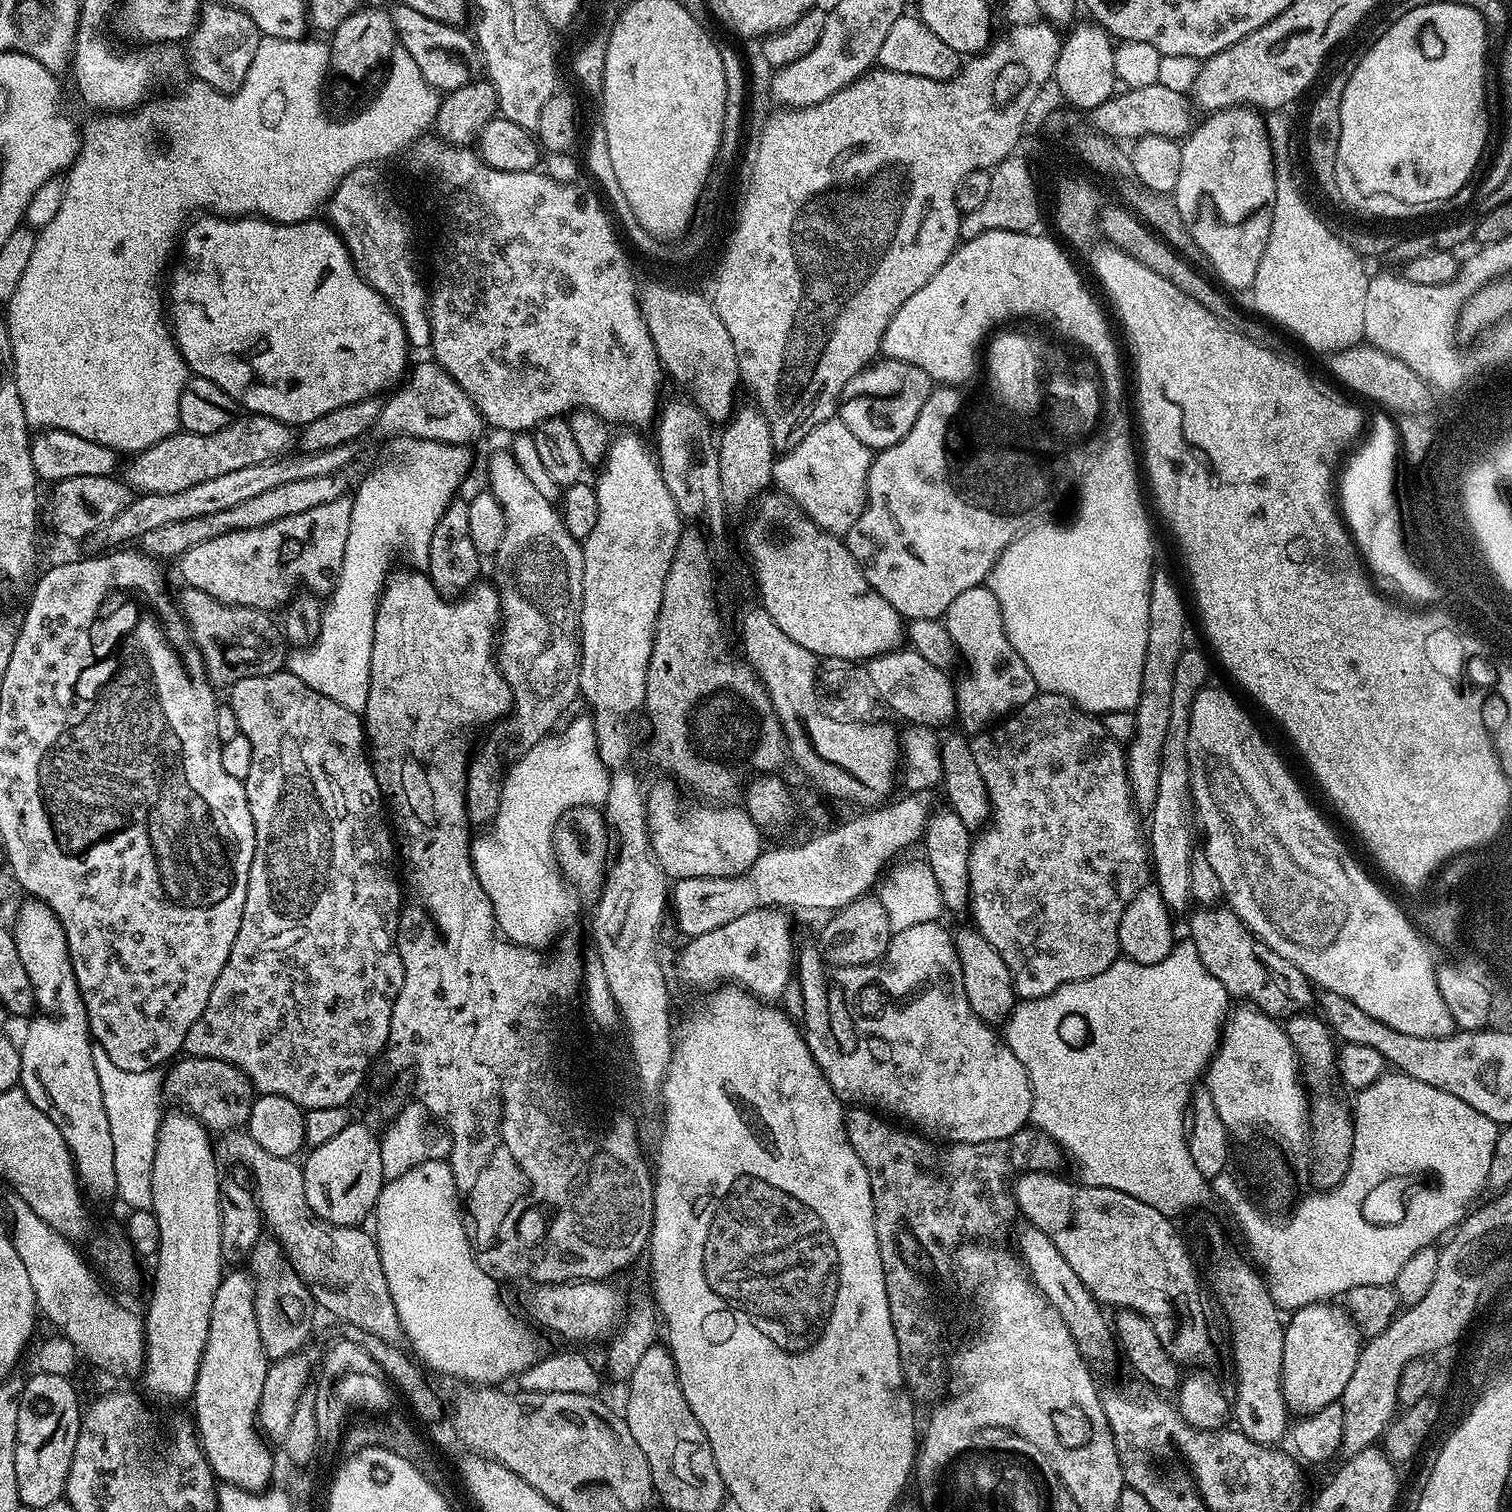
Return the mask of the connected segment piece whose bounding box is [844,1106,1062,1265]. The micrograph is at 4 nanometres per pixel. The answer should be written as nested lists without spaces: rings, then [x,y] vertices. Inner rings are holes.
[[[864,1106],[849,1107],[844,1117],[846,1138],[870,1178],[876,1237],[882,1258],[896,1256],[888,1252],[892,1246],[884,1238],[918,1234],[938,1262],[951,1265],[954,1253],[961,1246],[983,1241],[983,1236],[992,1236],[1012,1219],[1017,1219],[1016,1197],[1012,1195],[1012,1183],[1017,1174],[1055,1173],[1062,1157],[1062,1149],[1056,1141],[1035,1126],[1025,1126],[1010,1134],[1010,1138],[949,1147],[944,1160],[944,1180],[932,1180],[923,1164],[925,1141],[919,1135],[911,1136],[895,1128],[891,1122]]]

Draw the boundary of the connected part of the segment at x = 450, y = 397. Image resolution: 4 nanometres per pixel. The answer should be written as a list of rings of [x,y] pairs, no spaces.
[[[435,361],[420,363],[409,371],[402,388],[381,407],[377,429],[392,436],[405,434],[413,439],[440,441],[444,444],[469,445],[486,428],[486,422],[450,374]]]

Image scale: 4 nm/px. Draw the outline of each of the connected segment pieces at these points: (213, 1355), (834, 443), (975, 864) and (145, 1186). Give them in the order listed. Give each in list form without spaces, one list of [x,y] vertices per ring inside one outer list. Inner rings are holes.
[[[232,1270],[225,1275],[218,1286],[218,1294],[214,1294],[214,1306],[210,1310],[210,1330],[198,1366],[190,1404],[196,1407],[196,1431],[200,1445],[204,1448],[204,1456],[210,1462],[217,1481],[247,1492],[262,1492],[271,1485],[268,1483],[272,1480],[272,1456],[268,1453],[269,1445],[265,1437],[258,1431],[256,1411],[262,1398],[262,1386],[266,1383],[270,1361],[262,1350],[262,1338],[258,1334],[255,1279],[247,1271],[236,1271],[240,1270]]]
[[[833,418],[810,430],[810,434],[806,434],[806,438],[798,442],[798,446],[783,453],[776,461],[772,479],[775,487],[780,487],[777,489],[783,495],[789,496],[793,505],[801,512],[805,512],[819,528],[825,528],[827,532],[847,534],[864,512],[864,505],[868,499],[868,471],[872,465],[873,455],[873,449],[858,442],[858,438],[854,438],[854,434],[846,430],[846,426],[839,418]]]
[[[1046,691],[1030,698],[1025,705],[1017,708],[1007,718],[1001,719],[995,726],[975,733],[970,743],[978,774],[982,774],[982,782],[988,791],[990,809],[990,823],[987,825],[989,828],[985,827],[975,833],[969,852],[970,913],[972,912],[973,918],[976,919],[973,920],[974,927],[983,934],[986,942],[990,942],[990,946],[994,946],[994,950],[998,950],[998,954],[1002,954],[1002,962],[1006,962],[1006,970],[1010,970],[1017,997],[1021,1001],[1040,1000],[1064,984],[1094,978],[1094,974],[1102,974],[1102,970],[1106,970],[1118,959],[1121,955],[1118,926],[1122,922],[1122,914],[1126,906],[1130,906],[1132,899],[1142,889],[1149,887],[1150,845],[1142,820],[1140,824],[1141,813],[1128,785],[1126,752],[1121,741],[1108,733],[1103,719],[1085,712],[1073,700],[1062,694]]]
[[[97,1043],[92,1045],[94,1070],[98,1070],[98,1082],[102,1086],[102,1102],[106,1106],[106,1118],[110,1118],[110,1135],[114,1137],[114,1174],[116,1196],[126,1203],[148,1202],[152,1199],[154,1162],[158,1146],[158,1130],[162,1119],[160,1100],[164,1091],[165,1073],[160,1068],[148,1072],[121,1070]]]

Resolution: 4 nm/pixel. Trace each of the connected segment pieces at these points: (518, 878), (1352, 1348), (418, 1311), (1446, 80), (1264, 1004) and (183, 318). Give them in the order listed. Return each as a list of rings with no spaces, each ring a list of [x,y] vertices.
[[[591,719],[576,720],[561,736],[558,735],[548,736],[543,743],[507,769],[501,790],[500,812],[494,821],[496,832],[480,836],[477,840],[475,837],[470,844],[472,869],[476,872],[482,890],[486,890],[486,898],[490,898],[500,935],[513,944],[537,950],[543,949],[543,944],[550,943],[559,932],[566,931],[580,912],[581,897],[577,889],[568,883],[556,860],[558,825],[573,810],[585,806],[604,806],[611,786],[611,778],[604,780],[605,772],[600,772],[602,758],[596,760],[599,750],[592,752],[597,745],[595,726]]]
[[[1321,1302],[1300,1308],[1287,1317],[1282,1350],[1282,1390],[1284,1401],[1296,1414],[1311,1414],[1322,1410],[1327,1404],[1341,1399],[1346,1384],[1354,1374],[1355,1364],[1362,1349],[1362,1336],[1343,1307],[1332,1302]]]
[[[430,1158],[425,1164],[414,1166],[398,1179],[387,1181],[384,1189],[380,1191],[380,1196],[376,1199],[374,1221],[376,1220],[377,1228],[374,1228],[374,1239],[382,1258],[382,1270],[386,1274],[386,1282],[390,1286],[394,1306],[398,1310],[398,1318],[404,1331],[404,1340],[407,1343],[412,1343],[413,1349],[411,1348],[411,1351],[429,1369],[432,1367],[434,1371],[441,1372],[444,1376],[453,1376],[451,1379],[456,1382],[467,1382],[477,1386],[500,1386],[513,1379],[508,1375],[508,1340],[520,1340],[520,1328],[516,1328],[514,1313],[500,1301],[501,1285],[493,1276],[486,1274],[486,1270],[482,1270],[478,1266],[474,1255],[474,1244],[470,1239],[465,1217],[462,1215],[462,1200],[456,1191],[456,1175],[452,1172],[452,1165],[445,1161],[443,1164],[442,1161],[436,1159]]]
[[[1445,2],[1441,7],[1424,8],[1405,16],[1392,32],[1384,37],[1376,48],[1370,48],[1368,59],[1360,65],[1359,72],[1350,72],[1344,93],[1342,117],[1344,121],[1343,157],[1348,168],[1359,177],[1359,183],[1366,191],[1375,193],[1392,193],[1405,205],[1430,203],[1432,200],[1448,198],[1452,200],[1458,190],[1469,187],[1469,180],[1480,167],[1480,155],[1484,152],[1484,143],[1488,140],[1488,116],[1484,113],[1484,63],[1488,60],[1488,36],[1490,29],[1483,14],[1472,10],[1468,5]]]
[[[1200,906],[1197,912],[1191,913],[1192,945],[1198,950],[1202,964],[1218,982],[1222,982],[1229,997],[1237,1001],[1247,1002],[1259,1011],[1265,1012],[1269,1018],[1287,1018],[1295,1012],[1311,1009],[1314,1004],[1314,985],[1307,976],[1298,970],[1282,954],[1270,950],[1256,935],[1240,923],[1240,919],[1227,906]]]
[[[204,214],[196,219],[187,225],[182,236],[184,261],[177,266],[176,273],[174,268],[170,276],[170,324],[174,329],[176,343],[180,345],[180,353],[195,375],[210,378],[210,382],[222,386],[222,390],[226,390],[226,394],[230,394],[230,398],[234,398],[241,409],[257,416],[269,416],[289,426],[303,426],[322,418],[322,414],[330,410],[379,397],[379,392],[386,391],[396,379],[395,384],[405,375],[409,367],[410,345],[408,335],[404,332],[404,324],[396,315],[396,309],[384,299],[380,289],[372,288],[365,282],[352,263],[352,256],[348,253],[344,239],[331,223],[324,221],[323,224],[320,218],[313,218],[297,224],[273,224],[267,218],[221,218],[211,214]]]

